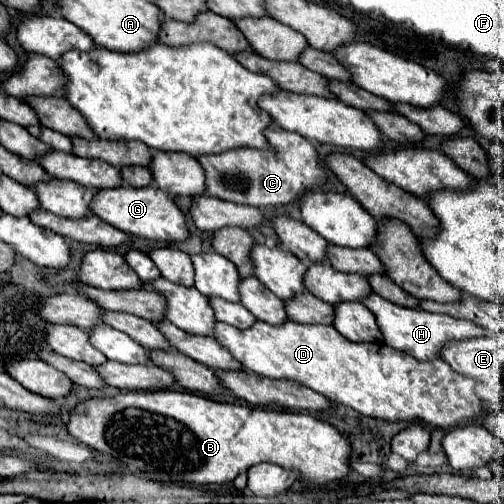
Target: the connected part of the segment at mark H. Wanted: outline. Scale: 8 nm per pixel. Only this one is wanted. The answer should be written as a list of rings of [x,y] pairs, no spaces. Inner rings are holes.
[[[374,294],[368,296],[368,300],[364,300],[364,304],[368,306],[368,310],[374,312],[376,322],[380,326],[380,332],[384,336],[384,344],[402,350],[418,360],[436,360],[436,352],[442,344],[446,344],[448,340],[466,340],[466,338],[478,338],[478,336],[486,336],[488,332],[468,320],[460,320],[448,314],[432,314],[420,308],[404,308],[398,306],[390,300],[384,300],[382,296]]]

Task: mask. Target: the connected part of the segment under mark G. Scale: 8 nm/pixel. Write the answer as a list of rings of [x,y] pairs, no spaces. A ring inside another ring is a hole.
[[[122,184],[112,190],[108,188],[96,190],[92,198],[92,214],[132,236],[158,240],[158,242],[182,242],[188,238],[186,218],[182,210],[174,204],[174,200],[166,192],[162,192],[156,186],[132,188],[132,186]]]

